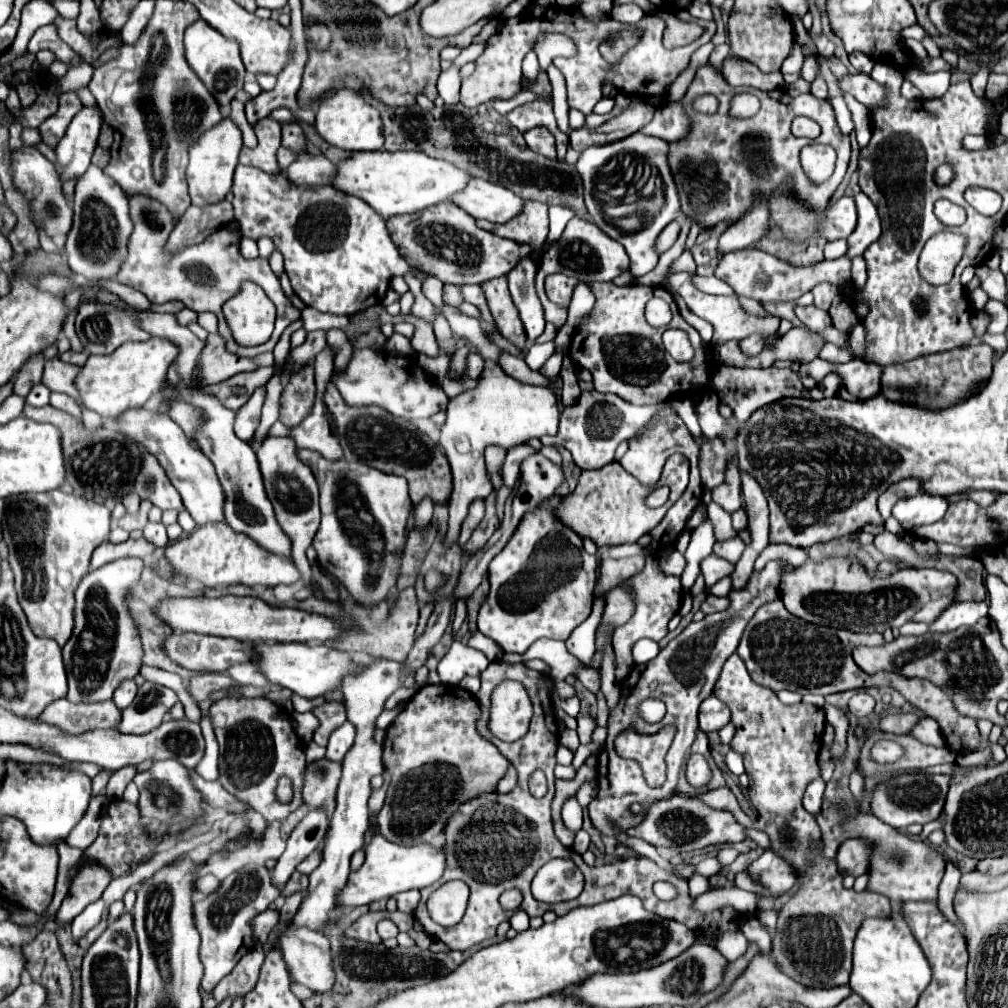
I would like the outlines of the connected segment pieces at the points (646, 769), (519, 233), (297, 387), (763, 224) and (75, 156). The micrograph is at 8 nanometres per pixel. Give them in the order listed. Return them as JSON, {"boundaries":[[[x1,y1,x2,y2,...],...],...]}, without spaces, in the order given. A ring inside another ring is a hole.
{"boundaries":[[[628,728,614,742,616,752,622,758,632,758,640,764,650,787,662,786,666,776,664,750,666,750,666,744,670,742,668,730,670,728,664,728,658,734,640,734,634,728],[662,742,664,742,664,748,662,748]],[[524,200,524,210,506,224,478,220,478,226,526,246,542,246,548,236,548,206,536,200]],[[312,364,304,366,300,372,292,374,280,396,280,422,288,428,298,426,310,412,316,400,314,368]],[[764,202,756,204,744,218,740,218,736,224,732,224,718,240,718,252,728,254,734,250,742,250,750,246,752,242,758,242,768,234,770,226,770,214,768,206]],[[98,104,94,108,84,106,72,118,64,138,56,146,56,156,60,162,58,174,62,180,72,180,76,176,82,176,88,170,102,122,104,120]]]}

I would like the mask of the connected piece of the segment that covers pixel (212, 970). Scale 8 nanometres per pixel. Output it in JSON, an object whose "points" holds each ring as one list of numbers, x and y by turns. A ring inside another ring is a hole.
{"points":[[248,864,242,870,230,874,226,880,222,880,220,888,206,896,200,902,194,902,194,920,196,928,202,936,200,946,200,960,204,964,204,978,202,988,206,992,212,992,216,984,232,972,232,968,238,964,238,960,254,948,252,938,252,926,250,920,264,912,270,902,274,902,280,896,280,888,272,884,270,870,266,866]]}

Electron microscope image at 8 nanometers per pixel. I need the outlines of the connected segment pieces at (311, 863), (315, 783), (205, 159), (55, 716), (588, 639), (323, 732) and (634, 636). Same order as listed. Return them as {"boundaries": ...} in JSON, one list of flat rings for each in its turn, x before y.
{"boundaries":[[[312,852,306,860,302,860,302,862,298,864,298,872,302,872,302,874,310,874,310,872,320,864,320,856,322,856,322,854]],[[318,760,306,766,304,778,304,802,310,806,326,806,328,816,334,812,334,792,338,788,338,780,342,774,342,766,330,760]],[[224,118,220,124,216,124,214,128,206,130,200,136,200,140,190,148,190,164,186,170,192,204,208,206,224,200,224,196,232,188,232,176,238,164,240,148,242,148,242,132,230,118]],[[62,698,50,704,36,720,52,724,62,732,84,734,96,728,114,728,122,720,122,712,114,702,70,704,66,698]],[[598,596,594,598,594,606,592,606,592,614,568,636,566,640,566,648,572,656,576,656,580,662,588,664,596,652,594,648,594,632,596,632,596,626,600,624,602,620,602,612,606,608,606,596]],[[326,700,324,704,316,706,312,712,320,720,318,730,314,732,314,742,318,746,326,747,330,734,340,726,340,720,347,720,346,708,344,708,342,702,330,702,330,700]],[[654,558,646,560,646,566,642,572,638,572,636,576,630,578,632,580,632,588,634,588,634,602,636,602,636,612,634,616,628,620,628,624,618,626,614,630,612,636,612,644,614,644,614,652,616,652,616,680,622,682,630,668,632,668,632,646,636,640,640,638,650,638,660,642,666,634,668,634,668,622,670,618,678,612,680,608,680,600,682,600,682,584,678,576,666,576,658,570,658,562]]]}

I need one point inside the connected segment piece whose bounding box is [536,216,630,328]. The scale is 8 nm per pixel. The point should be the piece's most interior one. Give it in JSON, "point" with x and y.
{"point":[583,251]}

